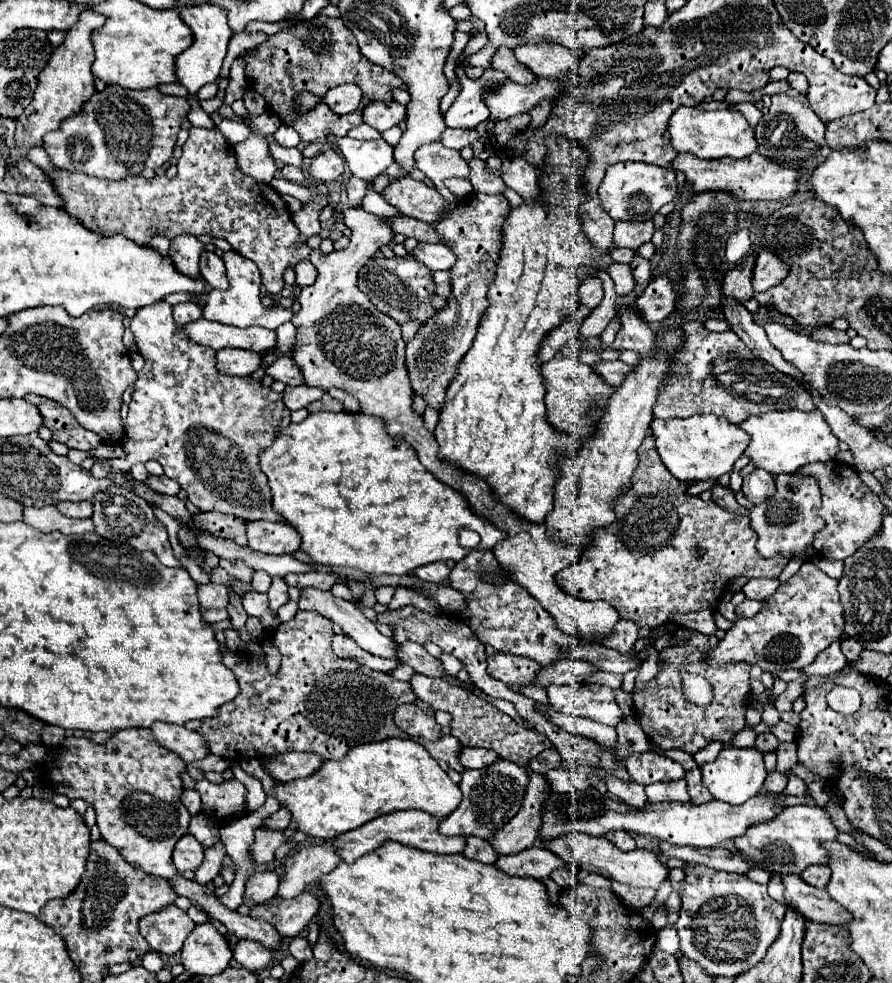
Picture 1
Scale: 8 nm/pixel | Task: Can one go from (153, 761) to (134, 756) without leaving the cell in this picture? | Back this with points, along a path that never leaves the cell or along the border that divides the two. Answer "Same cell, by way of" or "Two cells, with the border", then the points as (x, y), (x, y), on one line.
Same cell, by way of (149, 749)

